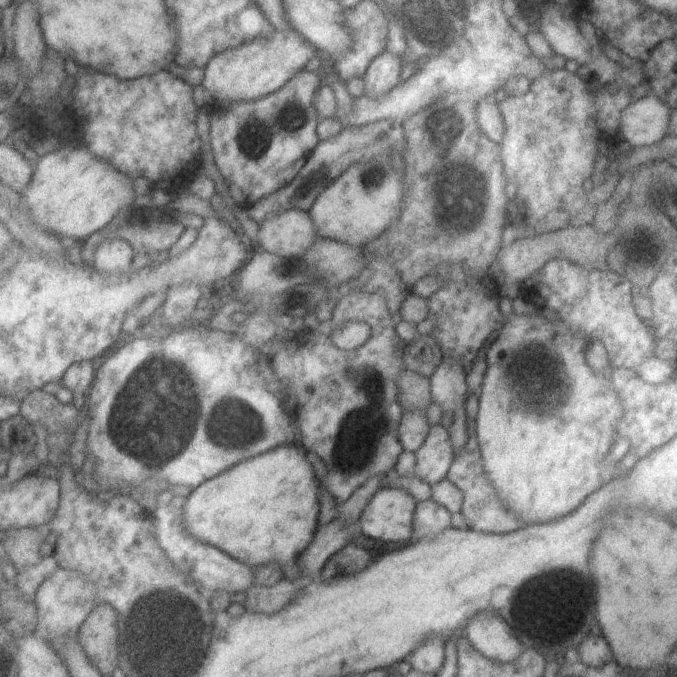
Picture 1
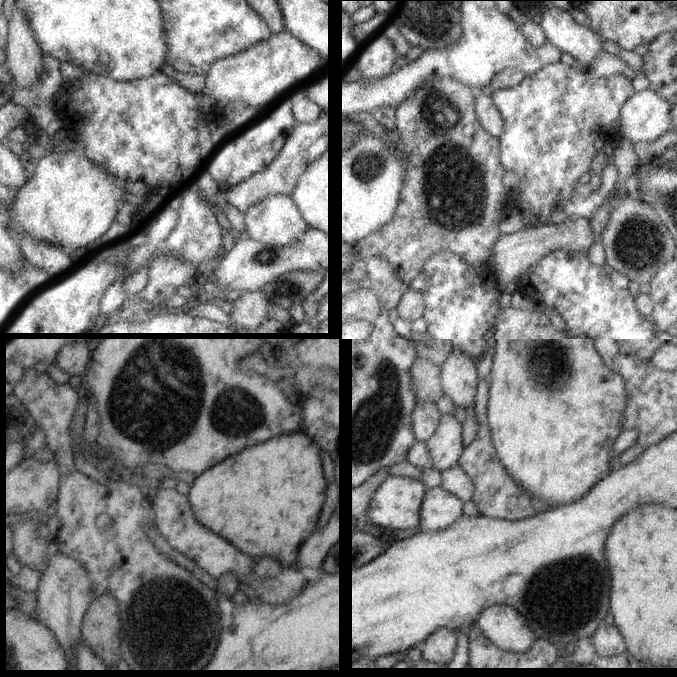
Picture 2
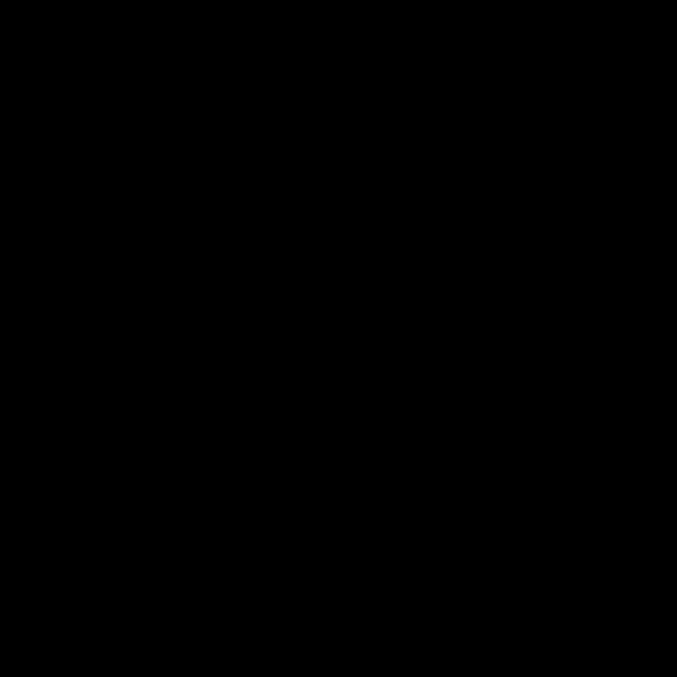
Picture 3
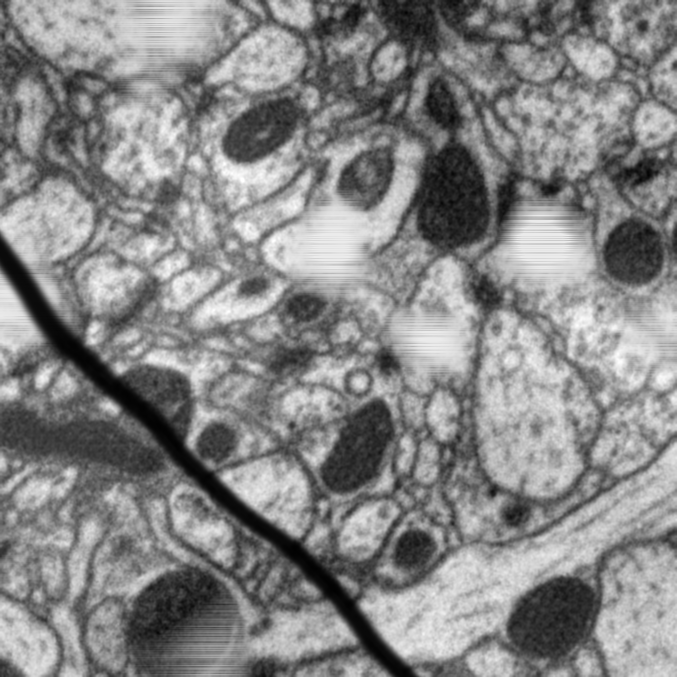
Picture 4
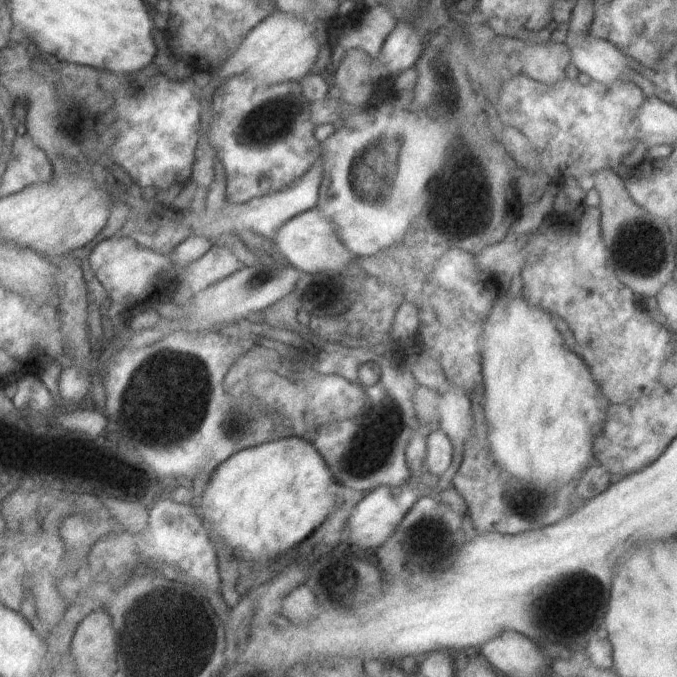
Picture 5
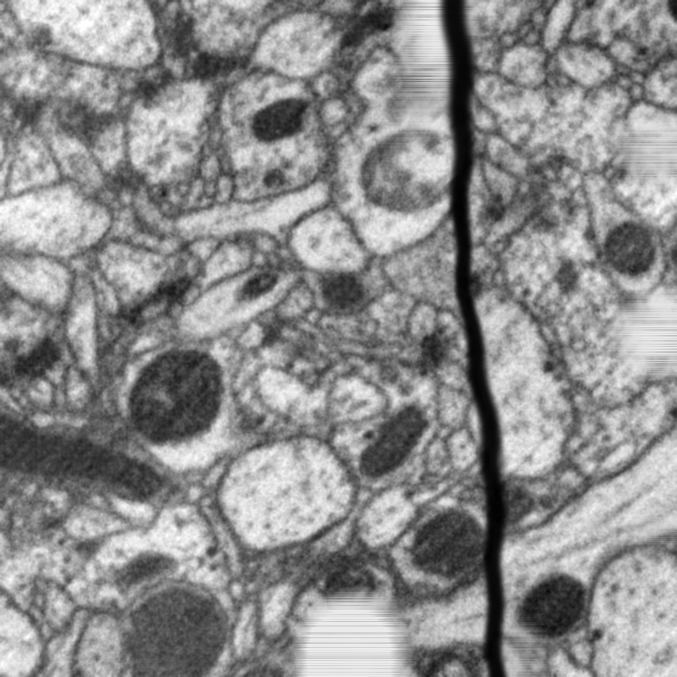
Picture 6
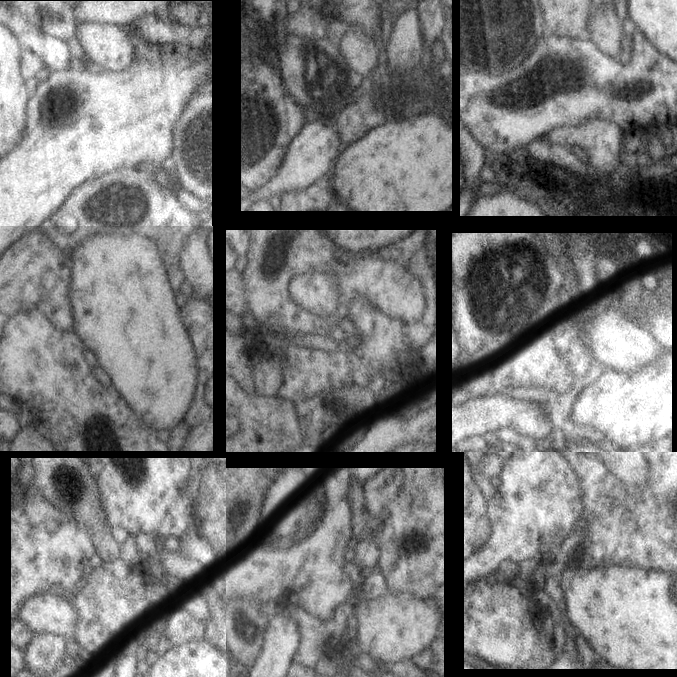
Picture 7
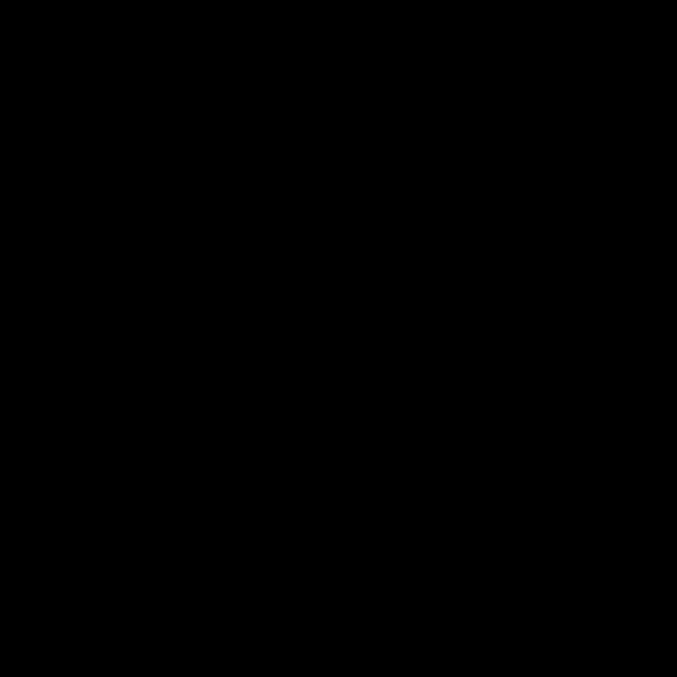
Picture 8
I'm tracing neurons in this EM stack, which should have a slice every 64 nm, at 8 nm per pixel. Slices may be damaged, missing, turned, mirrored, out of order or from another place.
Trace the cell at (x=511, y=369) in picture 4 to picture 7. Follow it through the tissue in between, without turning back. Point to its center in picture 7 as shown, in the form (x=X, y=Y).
(x=123, y=308)

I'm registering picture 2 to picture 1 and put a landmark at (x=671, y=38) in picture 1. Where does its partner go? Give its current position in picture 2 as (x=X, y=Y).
(x=667, y=31)

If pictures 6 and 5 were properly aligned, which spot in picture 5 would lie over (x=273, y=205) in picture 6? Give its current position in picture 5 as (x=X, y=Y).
(x=266, y=205)

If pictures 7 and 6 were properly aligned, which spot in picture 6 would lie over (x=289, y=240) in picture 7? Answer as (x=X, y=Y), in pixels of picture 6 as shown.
(x=383, y=454)

